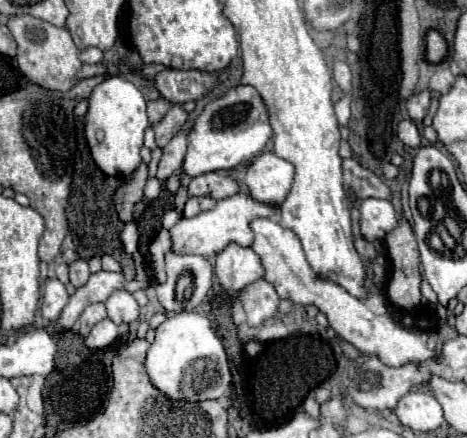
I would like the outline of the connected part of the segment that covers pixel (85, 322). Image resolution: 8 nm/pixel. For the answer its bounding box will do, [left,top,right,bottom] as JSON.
[80,302,106,336]

